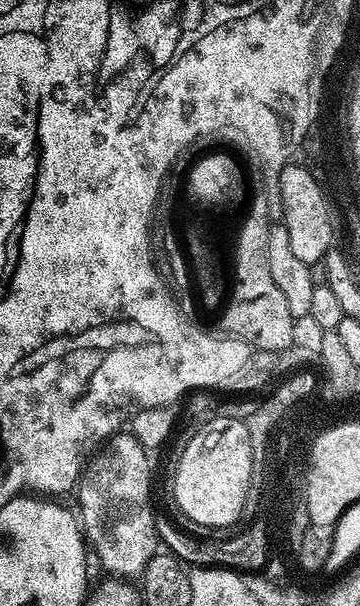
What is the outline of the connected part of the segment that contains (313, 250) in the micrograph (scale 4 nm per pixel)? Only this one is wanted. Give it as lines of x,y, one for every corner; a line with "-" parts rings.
287,163
278,170
277,201
281,206
281,224
289,231
289,244
292,245
297,259
315,267
329,253
327,248
331,245
331,213
327,210
328,197
320,195
319,189
315,189
317,181
311,181
311,177
307,177
307,168
303,163

